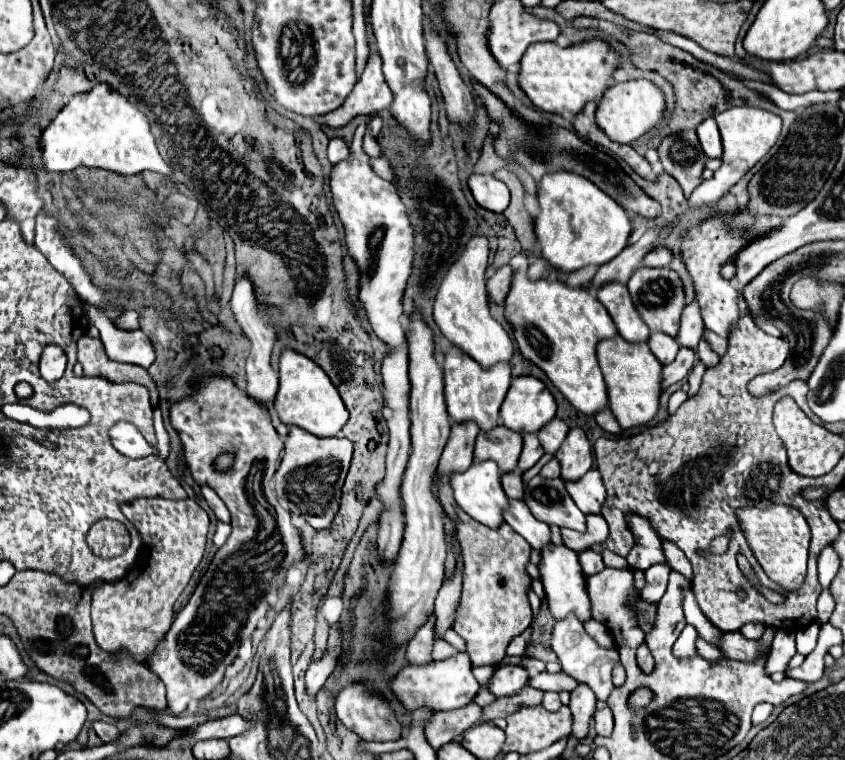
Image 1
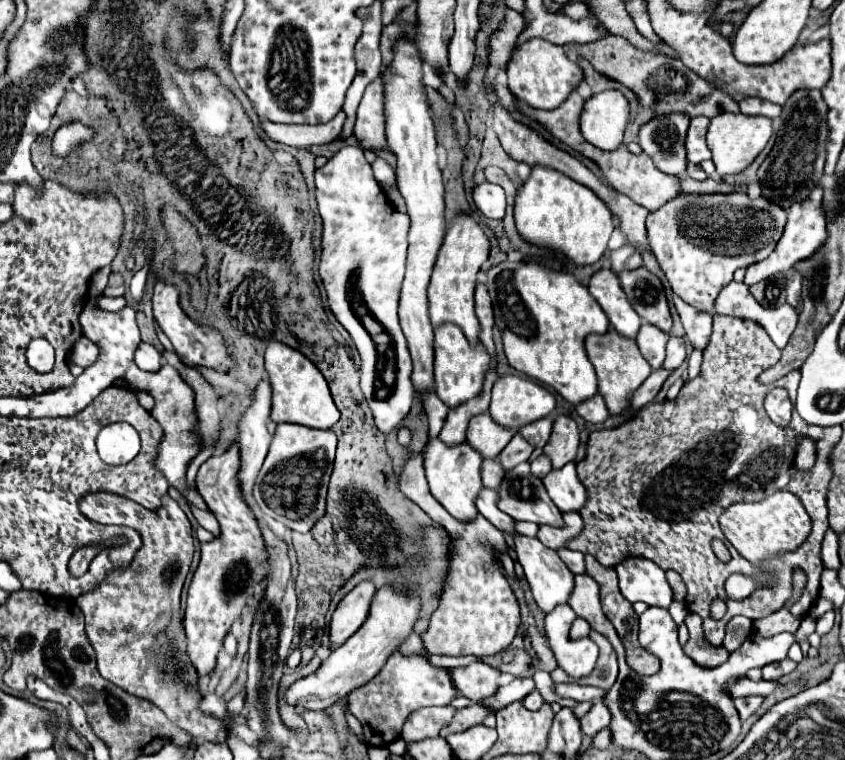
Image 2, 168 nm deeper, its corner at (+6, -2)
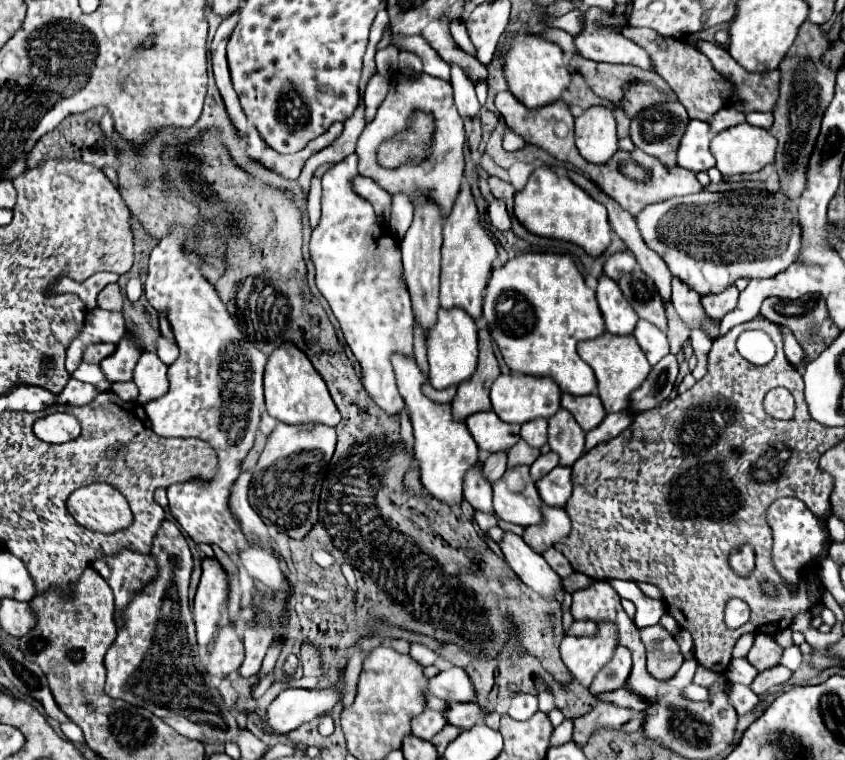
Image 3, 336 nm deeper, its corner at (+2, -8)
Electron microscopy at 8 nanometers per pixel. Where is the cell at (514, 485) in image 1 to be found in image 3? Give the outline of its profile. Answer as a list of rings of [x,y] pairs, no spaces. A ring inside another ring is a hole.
[[[503,450],[489,454],[489,458],[485,458],[485,462],[483,462],[483,474],[489,482],[499,480],[505,470],[507,470],[507,452],[503,452]]]

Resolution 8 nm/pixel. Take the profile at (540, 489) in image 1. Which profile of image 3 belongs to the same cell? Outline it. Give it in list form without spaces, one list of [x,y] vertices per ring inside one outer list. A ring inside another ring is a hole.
[[[529,466],[509,468],[497,482],[493,482],[493,508],[505,522],[519,526],[539,524],[541,504],[543,500],[529,476]]]

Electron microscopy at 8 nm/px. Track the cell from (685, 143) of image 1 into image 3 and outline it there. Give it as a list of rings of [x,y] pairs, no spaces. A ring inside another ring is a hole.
[[[663,102],[641,110],[631,118],[629,136],[637,148],[659,158],[665,166],[673,166],[677,144],[687,128],[689,116],[677,102]]]

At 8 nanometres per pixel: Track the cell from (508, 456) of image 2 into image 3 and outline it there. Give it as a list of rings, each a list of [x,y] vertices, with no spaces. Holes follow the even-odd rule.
[[[519,440],[519,442],[509,450],[509,462],[507,462],[507,466],[509,466],[509,468],[513,468],[513,466],[517,466],[517,464],[527,464],[527,466],[531,466],[531,464],[537,460],[539,454],[541,454],[541,452],[539,452],[537,448],[529,446],[525,440]]]

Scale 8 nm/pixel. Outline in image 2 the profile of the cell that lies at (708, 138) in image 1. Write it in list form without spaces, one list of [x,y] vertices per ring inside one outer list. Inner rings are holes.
[[[697,116],[691,118],[691,126],[687,132],[687,158],[693,164],[701,164],[703,160],[711,158],[711,150],[705,144],[705,134],[707,134],[707,126],[709,126],[709,118],[705,116]]]

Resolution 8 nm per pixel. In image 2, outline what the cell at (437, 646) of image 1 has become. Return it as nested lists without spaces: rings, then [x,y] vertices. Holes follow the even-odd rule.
[[[411,634],[411,638],[407,638],[405,640],[405,644],[401,644],[401,650],[399,650],[401,654],[405,654],[405,656],[409,656],[409,654],[419,654],[419,656],[425,656],[425,658],[429,658],[429,654],[427,654],[427,650],[425,650],[425,646],[423,646],[423,640],[419,638],[419,634]]]

